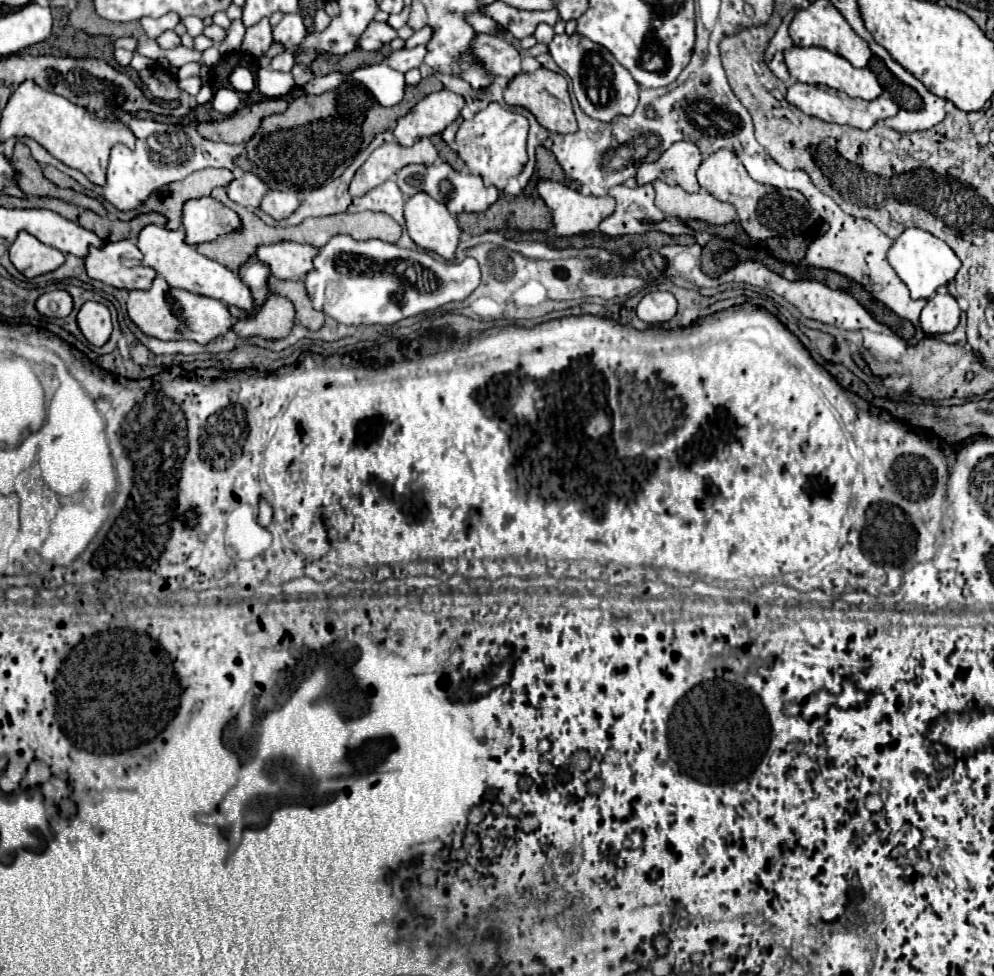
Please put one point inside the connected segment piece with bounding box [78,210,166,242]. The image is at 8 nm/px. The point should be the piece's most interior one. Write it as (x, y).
(108, 229)

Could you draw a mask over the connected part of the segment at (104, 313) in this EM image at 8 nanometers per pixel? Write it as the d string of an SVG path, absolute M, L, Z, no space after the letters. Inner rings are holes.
M86 302L78 312L78 326L94 346L104 346L112 334L110 310L100 302Z

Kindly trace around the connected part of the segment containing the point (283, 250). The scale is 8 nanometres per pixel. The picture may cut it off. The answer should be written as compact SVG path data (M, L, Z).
M276 242L268 246L260 246L256 256L264 262L270 272L280 280L302 280L304 272L312 270L312 256L316 256L318 248L298 242Z

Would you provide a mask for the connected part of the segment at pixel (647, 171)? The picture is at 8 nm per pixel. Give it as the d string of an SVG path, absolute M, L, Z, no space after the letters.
M676 142L656 162L644 162L638 168L638 184L662 180L670 186L682 186L686 192L698 192L696 170L702 164L702 156L696 144Z

